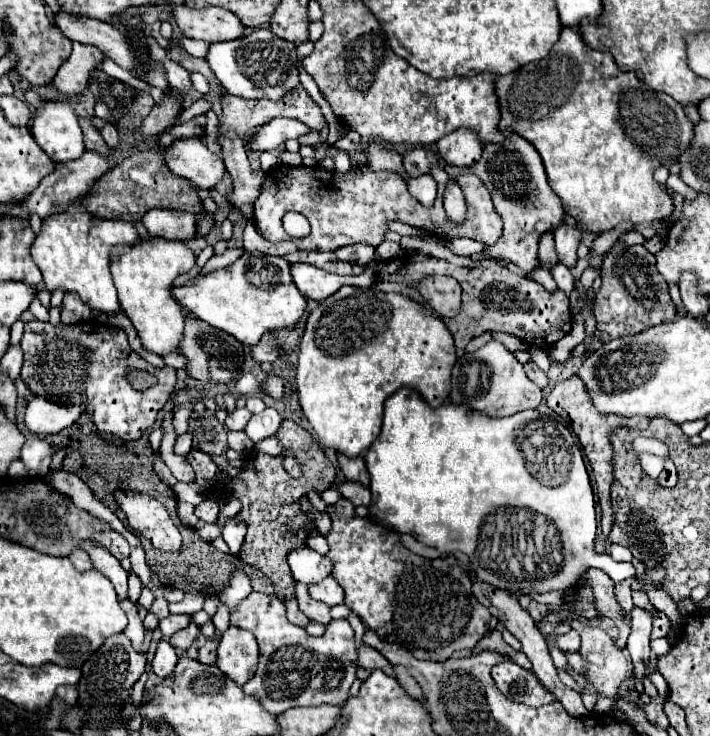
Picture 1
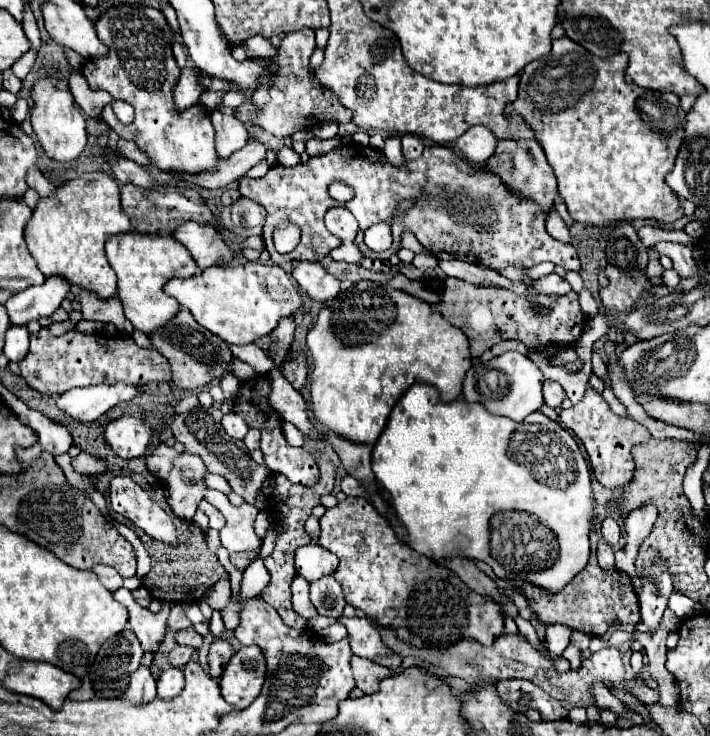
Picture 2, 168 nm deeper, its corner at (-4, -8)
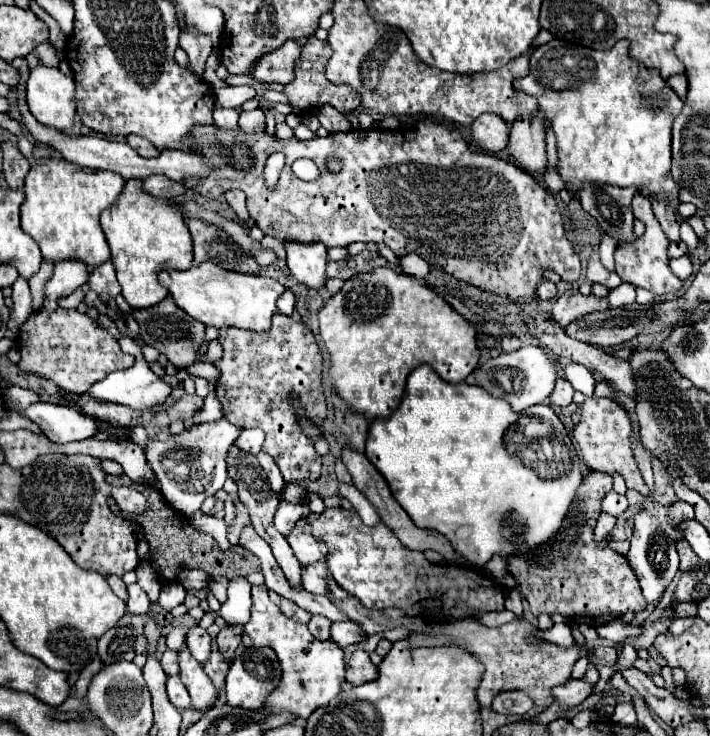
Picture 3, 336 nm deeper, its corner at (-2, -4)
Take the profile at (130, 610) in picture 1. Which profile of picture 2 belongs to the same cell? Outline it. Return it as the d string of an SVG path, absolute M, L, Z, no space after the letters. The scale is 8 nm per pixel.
M140 667L130 675L130 685L122 699L132 703L148 703L156 697L156 679L150 673L150 667Z

